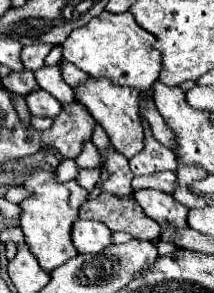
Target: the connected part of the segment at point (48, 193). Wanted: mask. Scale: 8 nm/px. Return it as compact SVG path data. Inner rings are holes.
M34 170L22 186L32 192L32 196L20 204L20 226L24 232L24 240L32 248L32 254L38 258L40 266L46 272L52 272L54 268L62 266L78 254L72 244L72 226L78 220L78 210L88 200L90 192L82 188L76 180L60 184L54 180L54 172L46 170Z

